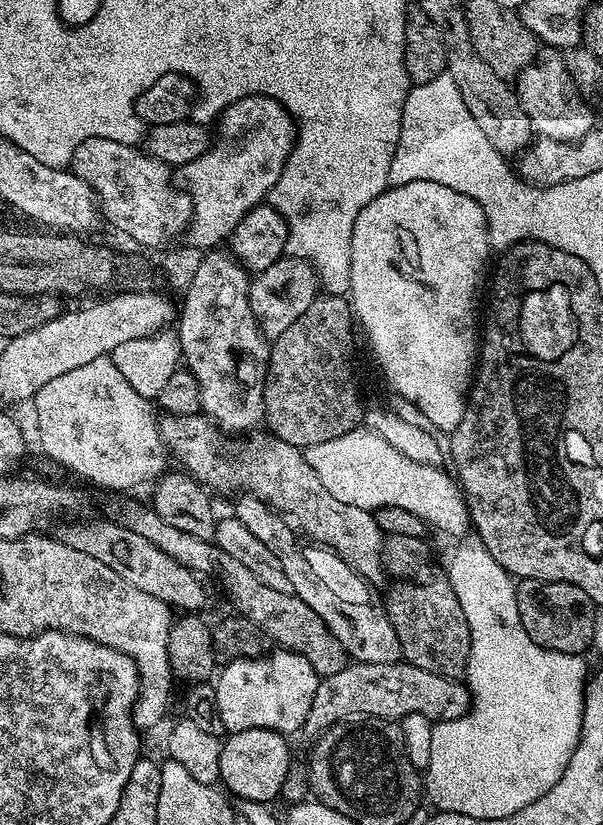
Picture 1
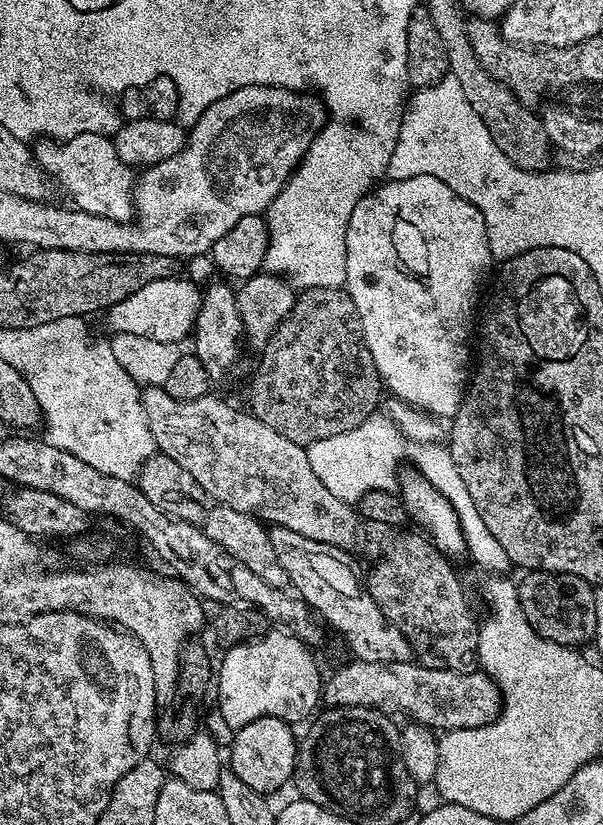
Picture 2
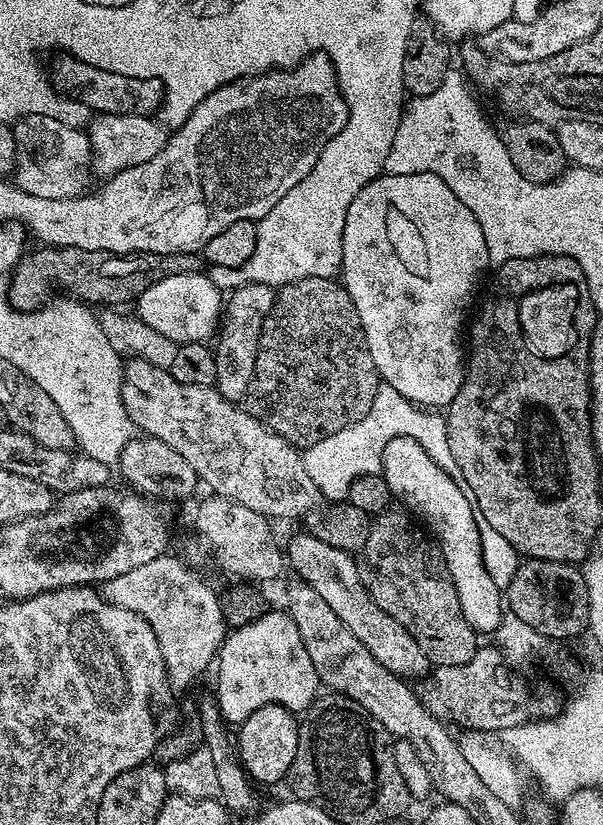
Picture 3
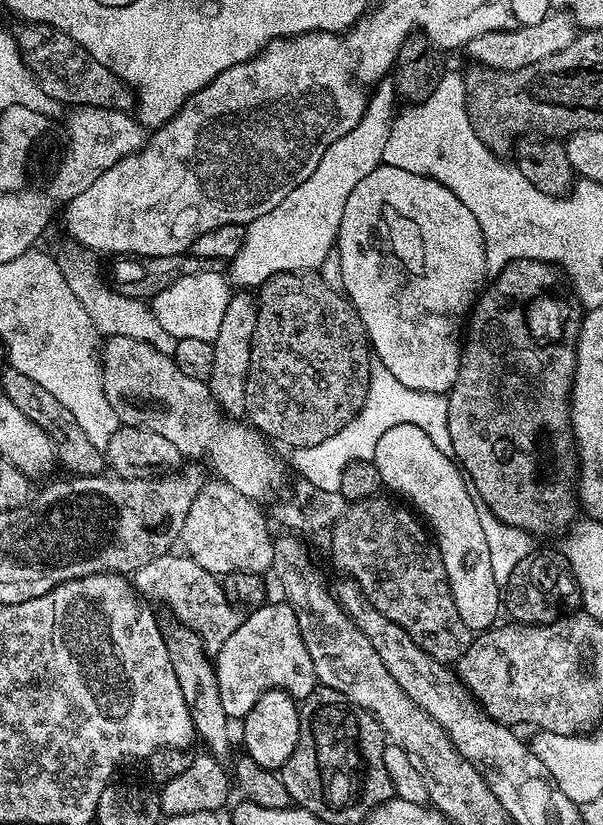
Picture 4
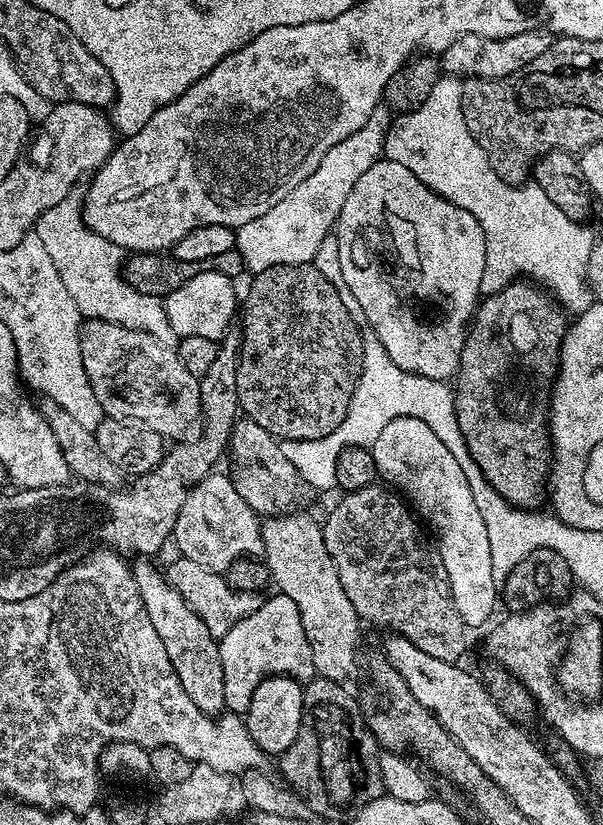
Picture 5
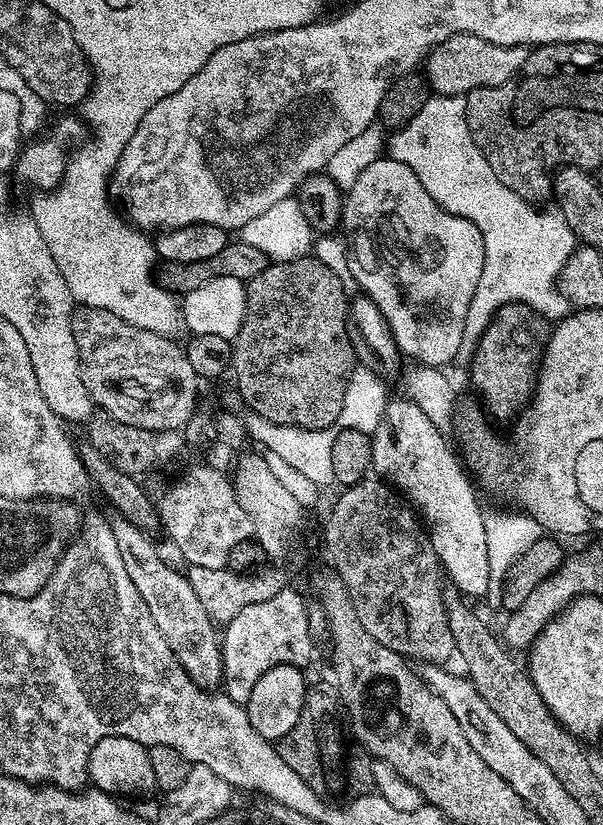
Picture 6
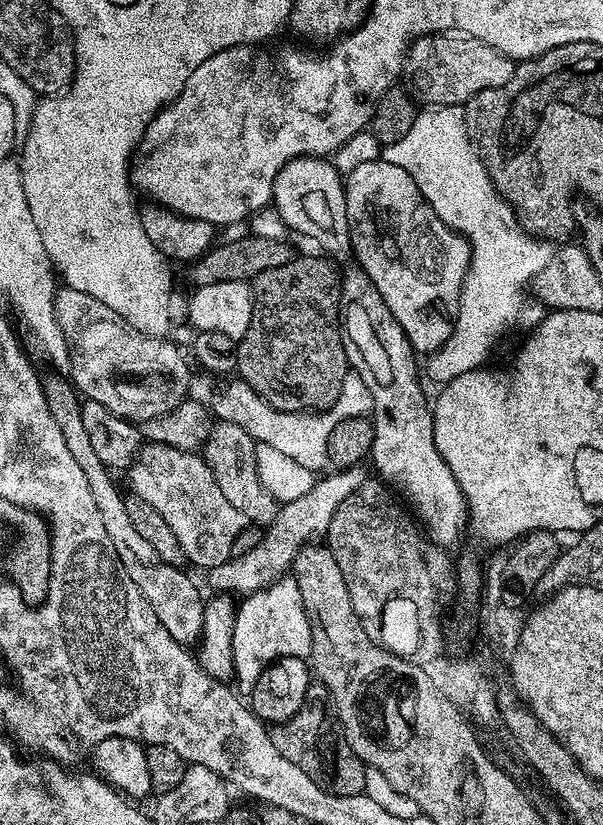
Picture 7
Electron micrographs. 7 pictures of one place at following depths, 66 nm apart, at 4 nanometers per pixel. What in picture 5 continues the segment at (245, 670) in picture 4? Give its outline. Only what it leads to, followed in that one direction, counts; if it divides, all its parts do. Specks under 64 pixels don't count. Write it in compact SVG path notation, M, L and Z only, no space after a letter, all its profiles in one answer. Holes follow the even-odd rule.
M269 595L264 604L254 610L254 614L242 618L242 622L234 625L225 636L219 637L218 643L226 690L224 707L229 713L247 712L250 698L254 698L254 690L266 678L289 676L307 682L316 676L316 667L302 626L302 614L298 614L294 598Z

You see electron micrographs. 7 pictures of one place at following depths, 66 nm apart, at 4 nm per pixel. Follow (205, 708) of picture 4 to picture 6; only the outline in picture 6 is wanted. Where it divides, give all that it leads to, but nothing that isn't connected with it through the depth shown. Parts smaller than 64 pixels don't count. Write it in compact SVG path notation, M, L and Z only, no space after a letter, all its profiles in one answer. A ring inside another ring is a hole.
M123 518L116 520L111 523L112 533L114 542L118 542L126 574L130 574L130 582L134 582L138 594L142 594L142 602L146 602L146 610L150 610L158 631L162 633L162 638L166 638L166 646L170 646L174 658L178 658L182 670L186 670L196 685L205 690L219 689L224 678L222 636L217 625L212 623L210 614L206 614L198 594L194 594L187 575L171 568L160 557L155 542L148 537L151 535L145 529L136 528Z

